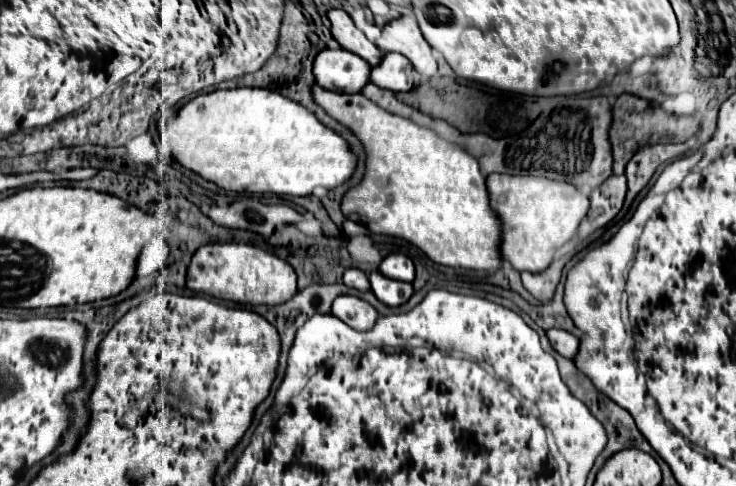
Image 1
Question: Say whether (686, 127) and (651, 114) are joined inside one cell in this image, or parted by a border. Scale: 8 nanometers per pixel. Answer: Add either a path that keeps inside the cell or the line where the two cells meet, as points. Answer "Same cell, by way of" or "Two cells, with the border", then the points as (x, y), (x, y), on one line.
Same cell, by way of (669, 124)

